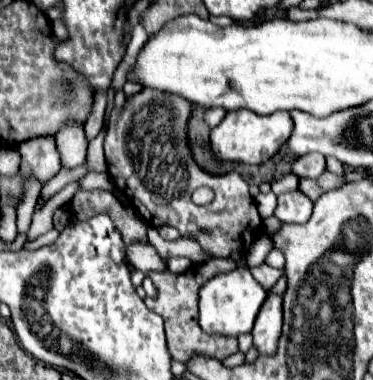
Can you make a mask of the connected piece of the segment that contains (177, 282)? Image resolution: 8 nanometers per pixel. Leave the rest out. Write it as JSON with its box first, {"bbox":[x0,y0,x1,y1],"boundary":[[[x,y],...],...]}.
{"bbox":[149,258,239,363],"boundary":[[[211,258],[203,264],[191,266],[185,274],[171,274],[169,270],[149,274],[149,278],[157,288],[157,296],[151,300],[151,310],[163,312],[161,316],[164,320],[167,348],[174,360],[185,363],[195,353],[225,360],[229,354],[239,352],[239,344],[235,336],[205,336],[205,332],[201,332],[201,326],[197,324],[197,312],[199,312],[197,302],[199,302],[201,286],[215,274],[229,272],[235,268],[237,264],[231,258]]]}

